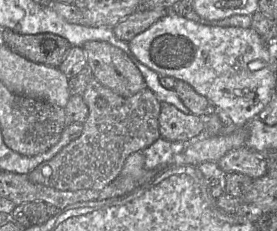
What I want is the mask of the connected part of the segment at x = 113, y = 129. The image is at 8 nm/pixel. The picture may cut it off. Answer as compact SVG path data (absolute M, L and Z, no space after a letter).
M91 77L82 97L89 109L82 134L52 159L28 173L32 182L61 191L99 192L119 177L131 154L143 151L161 137L161 102L149 88L146 87L131 97L122 97Z

